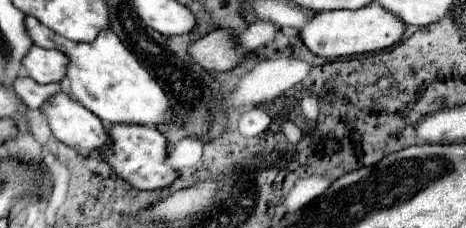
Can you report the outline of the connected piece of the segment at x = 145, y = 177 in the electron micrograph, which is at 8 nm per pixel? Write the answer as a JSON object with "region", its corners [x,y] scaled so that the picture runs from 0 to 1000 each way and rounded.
{"region":[[[240,548],[240,557],[232,557],[232,583],[240,583],[240,671],[232,671],[232,689],[223,689],[223,697],[283,820],[309,829],[309,838],[356,829],[378,794],[382,750],[356,715],[361,618],[339,566],[296,557],[296,548],[279,548],[279,557],[275,548]]]}

